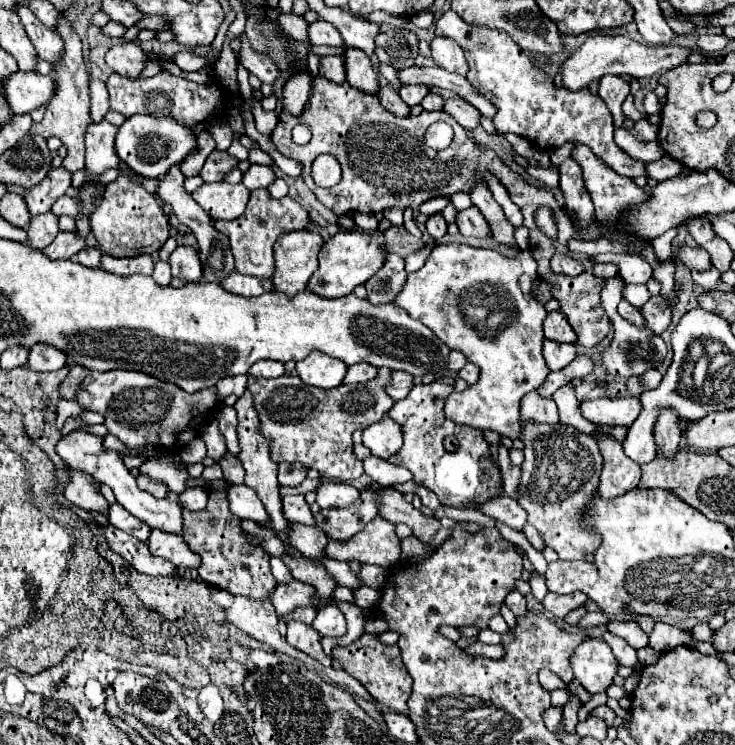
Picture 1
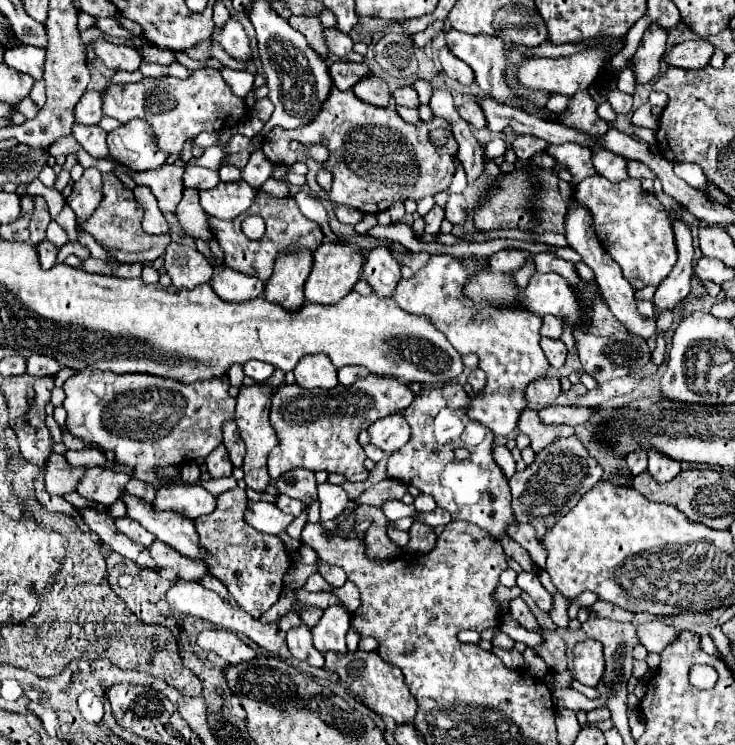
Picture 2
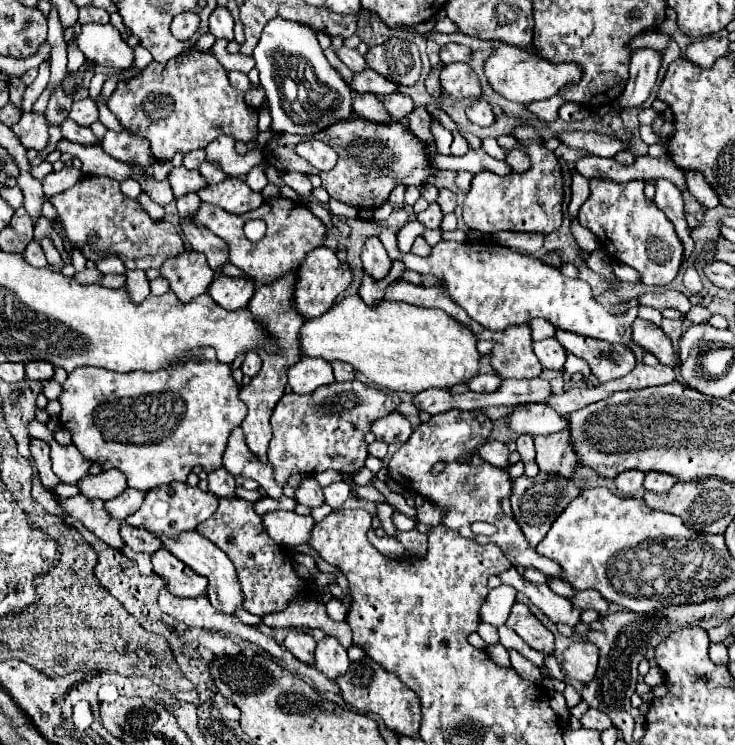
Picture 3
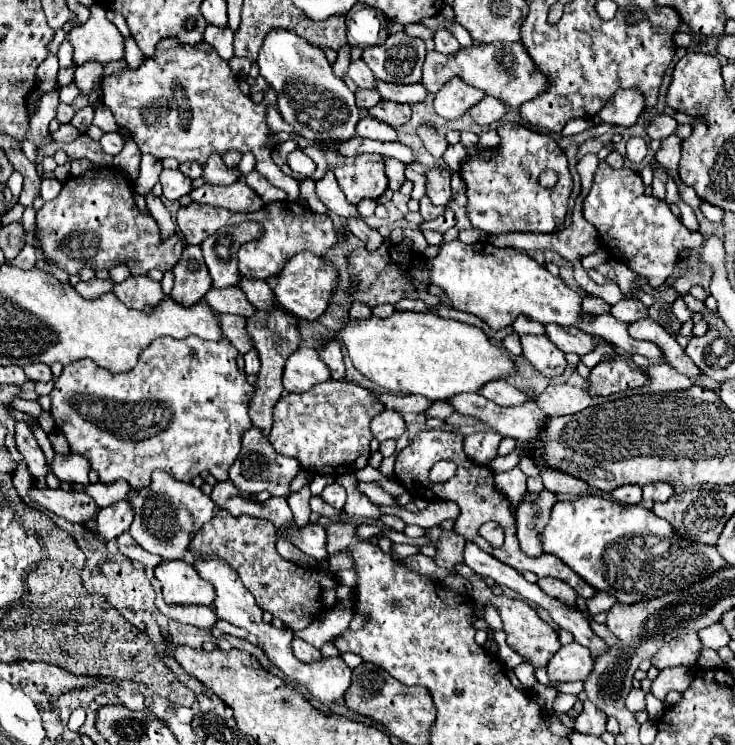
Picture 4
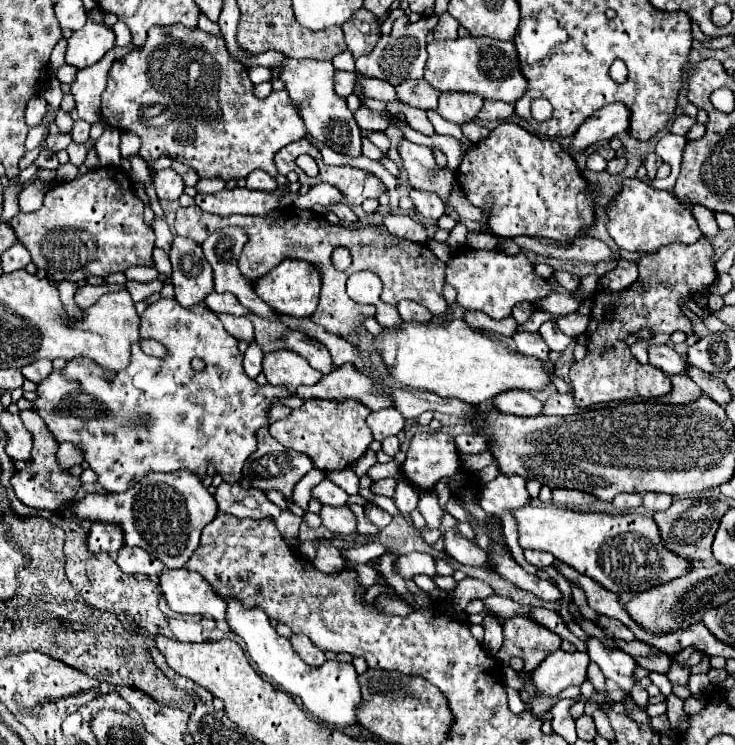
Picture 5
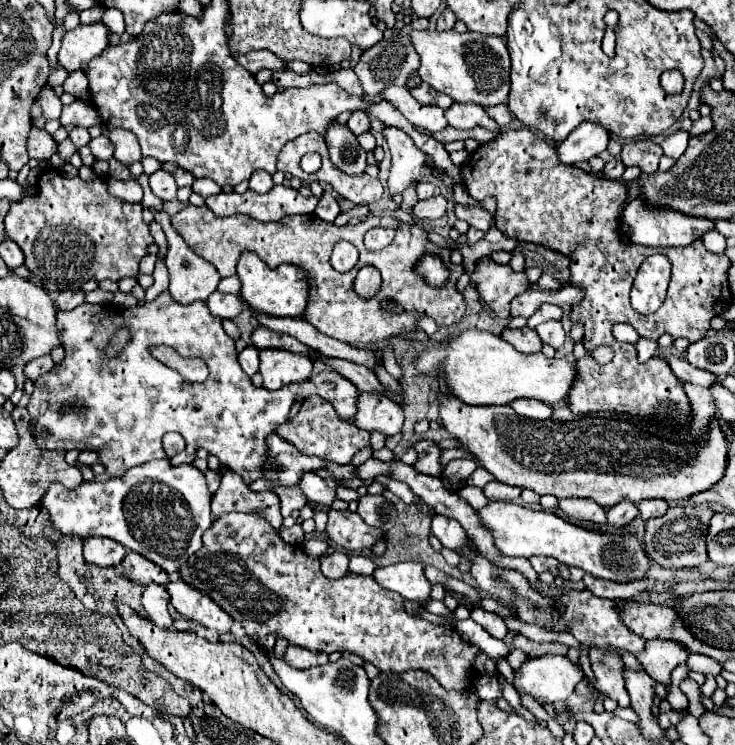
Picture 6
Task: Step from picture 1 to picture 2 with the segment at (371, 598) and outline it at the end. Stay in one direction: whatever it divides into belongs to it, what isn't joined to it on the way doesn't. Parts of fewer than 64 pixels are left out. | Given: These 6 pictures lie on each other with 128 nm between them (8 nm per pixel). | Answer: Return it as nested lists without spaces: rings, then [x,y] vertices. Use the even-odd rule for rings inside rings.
[[[346,582],[340,588],[334,588],[334,596],[346,606],[346,610],[354,612],[360,606],[360,592],[352,582]]]

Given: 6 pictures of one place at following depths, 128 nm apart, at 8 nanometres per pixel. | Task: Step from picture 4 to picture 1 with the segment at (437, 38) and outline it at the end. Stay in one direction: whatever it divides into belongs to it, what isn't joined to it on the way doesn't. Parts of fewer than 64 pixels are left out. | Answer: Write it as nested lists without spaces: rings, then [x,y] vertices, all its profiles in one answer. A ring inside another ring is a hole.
[[[448,10],[436,20],[436,36],[452,38],[462,46],[470,66],[466,76],[468,82],[472,82],[478,92],[498,108],[494,118],[498,134],[514,132],[540,148],[558,148],[564,142],[586,144],[616,174],[628,178],[644,176],[644,162],[630,158],[622,148],[616,146],[612,138],[612,114],[604,100],[596,94],[590,94],[588,88],[576,92],[568,88],[554,88],[552,78],[538,72],[532,66],[530,56],[526,56],[526,52],[520,50],[506,32],[468,26],[456,12]]]

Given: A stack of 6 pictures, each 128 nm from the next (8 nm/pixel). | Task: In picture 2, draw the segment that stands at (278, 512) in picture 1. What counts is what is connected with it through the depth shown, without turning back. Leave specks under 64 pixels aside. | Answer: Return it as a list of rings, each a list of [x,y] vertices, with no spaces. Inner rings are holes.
[[[258,382],[254,386],[242,386],[238,394],[236,404],[236,424],[240,428],[240,436],[246,444],[246,458],[244,458],[244,482],[248,488],[256,492],[264,492],[264,488],[270,484],[270,474],[266,466],[268,452],[276,446],[276,434],[268,420],[268,408],[272,404],[272,392],[274,388],[268,382]]]

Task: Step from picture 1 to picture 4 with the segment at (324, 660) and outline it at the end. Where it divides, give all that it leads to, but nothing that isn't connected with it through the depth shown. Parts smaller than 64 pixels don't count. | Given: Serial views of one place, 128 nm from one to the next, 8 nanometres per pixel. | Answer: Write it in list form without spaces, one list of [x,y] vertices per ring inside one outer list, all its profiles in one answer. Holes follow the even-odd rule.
[[[294,638],[292,640],[292,650],[294,650],[294,656],[306,664],[310,662],[316,662],[316,660],[322,660],[322,654],[320,650],[316,650],[312,644],[304,642],[302,638]]]

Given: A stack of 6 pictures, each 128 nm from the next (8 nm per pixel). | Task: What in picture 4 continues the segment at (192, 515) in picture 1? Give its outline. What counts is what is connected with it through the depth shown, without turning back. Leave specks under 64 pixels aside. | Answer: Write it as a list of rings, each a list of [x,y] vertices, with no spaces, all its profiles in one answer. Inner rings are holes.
[[[218,510],[216,516],[192,538],[190,552],[194,556],[220,556],[240,576],[242,584],[252,592],[262,610],[280,618],[286,628],[298,632],[310,626],[314,614],[320,614],[336,602],[336,578],[320,568],[304,568],[284,560],[276,552],[276,528],[268,520],[252,516],[232,516],[228,510]]]

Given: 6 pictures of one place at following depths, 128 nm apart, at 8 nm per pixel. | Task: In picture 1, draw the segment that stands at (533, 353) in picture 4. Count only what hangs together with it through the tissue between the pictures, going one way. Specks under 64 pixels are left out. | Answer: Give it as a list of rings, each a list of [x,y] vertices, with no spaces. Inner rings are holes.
[[[544,340],[544,360],[550,370],[562,370],[576,358],[574,344],[560,344]]]

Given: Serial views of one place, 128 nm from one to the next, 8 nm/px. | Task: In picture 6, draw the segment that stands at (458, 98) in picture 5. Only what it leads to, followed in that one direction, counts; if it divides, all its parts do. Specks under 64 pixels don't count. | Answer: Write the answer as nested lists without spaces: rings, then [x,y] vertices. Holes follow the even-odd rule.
[[[452,104],[446,110],[446,120],[450,126],[458,128],[458,130],[472,130],[472,128],[484,128],[488,132],[492,132],[494,136],[500,134],[500,126],[496,122],[492,122],[488,118],[488,114],[484,112],[484,108],[480,108],[478,104]]]

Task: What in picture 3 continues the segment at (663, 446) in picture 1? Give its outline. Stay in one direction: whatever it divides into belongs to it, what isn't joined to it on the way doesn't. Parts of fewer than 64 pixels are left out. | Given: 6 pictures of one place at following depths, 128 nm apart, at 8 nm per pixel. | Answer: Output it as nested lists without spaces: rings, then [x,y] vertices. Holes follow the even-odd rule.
[[[648,472],[646,480],[644,480],[644,490],[654,492],[654,494],[662,494],[662,492],[668,492],[676,482],[678,482],[676,476],[668,476],[662,472]]]

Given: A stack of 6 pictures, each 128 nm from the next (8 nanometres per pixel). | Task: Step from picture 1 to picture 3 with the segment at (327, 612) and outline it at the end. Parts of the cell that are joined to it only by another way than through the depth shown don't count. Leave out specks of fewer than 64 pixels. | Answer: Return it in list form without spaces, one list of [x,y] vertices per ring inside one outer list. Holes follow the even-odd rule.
[[[332,598],[330,602],[326,602],[326,610],[328,610],[328,616],[332,620],[344,620],[346,618],[346,606],[338,598]],[[326,636],[326,640],[318,642],[316,646],[316,658],[312,668],[324,674],[328,680],[336,682],[338,676],[342,676],[350,666],[350,660],[346,656],[346,650],[340,646],[340,642],[332,636]]]

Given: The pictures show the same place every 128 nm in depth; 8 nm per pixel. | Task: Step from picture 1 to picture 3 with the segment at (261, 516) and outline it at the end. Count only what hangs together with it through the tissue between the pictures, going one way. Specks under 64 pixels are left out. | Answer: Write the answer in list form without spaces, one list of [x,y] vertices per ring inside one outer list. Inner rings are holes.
[[[280,510],[264,514],[262,520],[268,536],[284,548],[308,544],[312,528],[316,524],[312,516],[298,516],[294,512],[280,512]]]

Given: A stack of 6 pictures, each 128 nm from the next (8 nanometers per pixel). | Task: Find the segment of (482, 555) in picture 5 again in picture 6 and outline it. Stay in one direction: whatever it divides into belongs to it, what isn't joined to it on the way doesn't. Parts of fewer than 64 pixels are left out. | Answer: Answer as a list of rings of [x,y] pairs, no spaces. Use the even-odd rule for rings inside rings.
[[[436,514],[432,518],[432,534],[442,542],[444,548],[450,548],[450,550],[458,550],[462,548],[464,540],[466,540],[466,532],[464,528],[460,528],[460,524],[448,516],[440,516]]]

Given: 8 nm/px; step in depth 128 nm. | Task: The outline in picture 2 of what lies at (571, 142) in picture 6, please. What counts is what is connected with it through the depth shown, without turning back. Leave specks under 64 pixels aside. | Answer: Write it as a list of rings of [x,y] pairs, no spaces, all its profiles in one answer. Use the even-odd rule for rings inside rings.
[[[652,24],[640,40],[636,54],[630,58],[632,64],[628,68],[634,72],[636,84],[646,84],[656,78],[660,72],[660,60],[666,52],[666,30]]]

